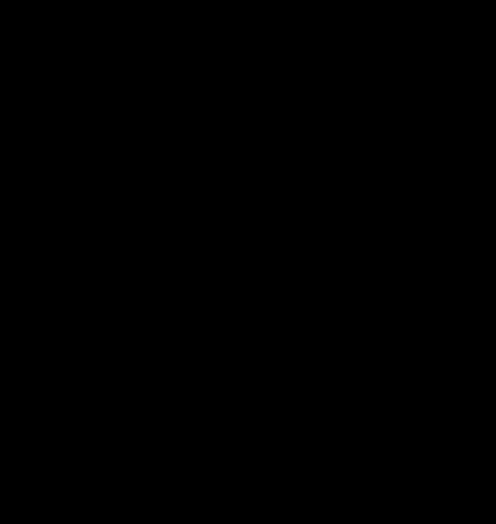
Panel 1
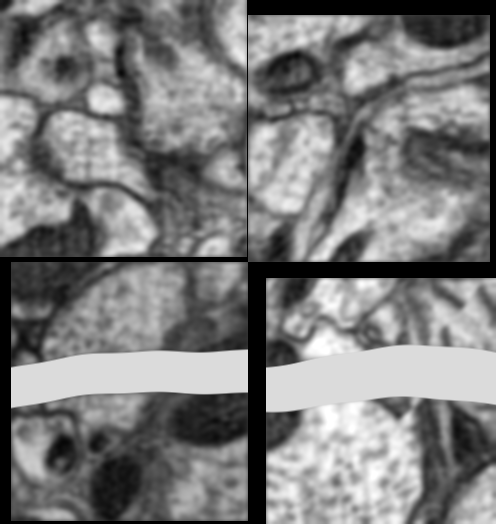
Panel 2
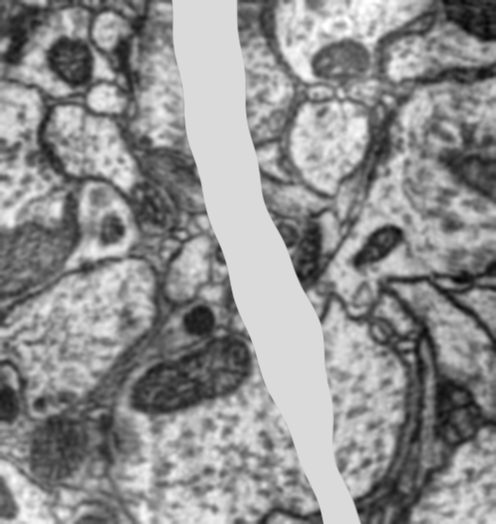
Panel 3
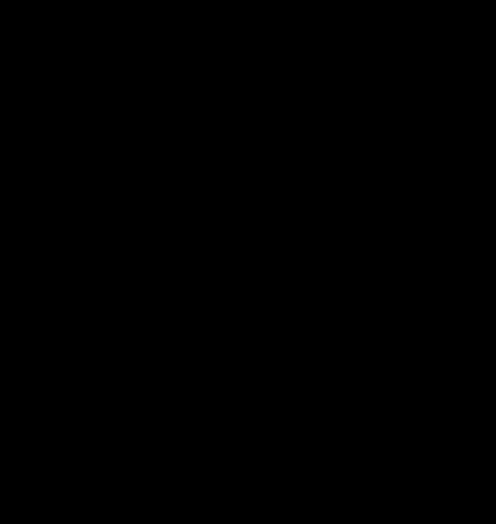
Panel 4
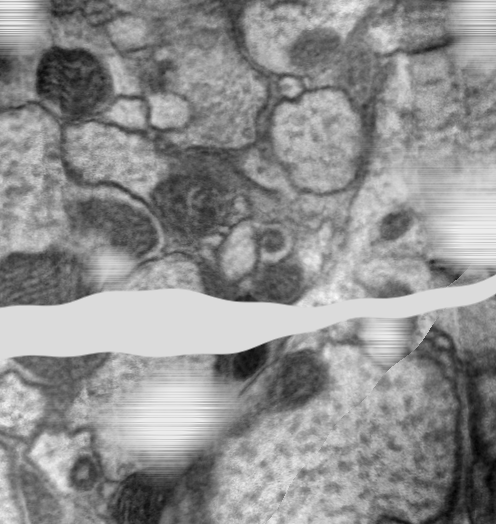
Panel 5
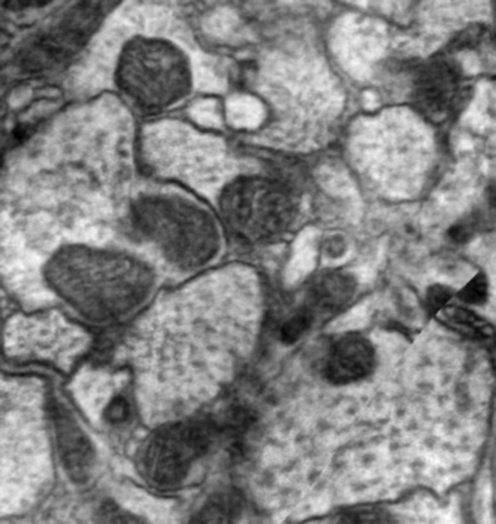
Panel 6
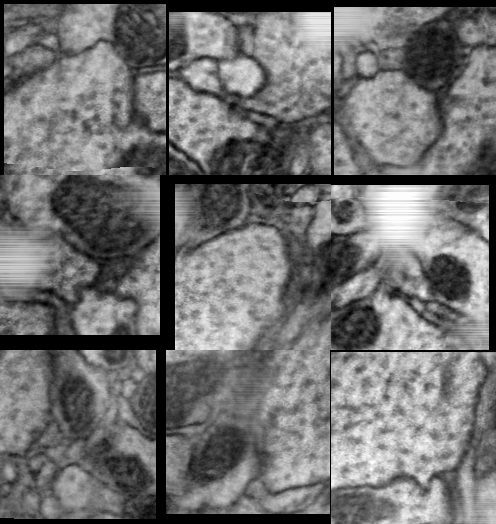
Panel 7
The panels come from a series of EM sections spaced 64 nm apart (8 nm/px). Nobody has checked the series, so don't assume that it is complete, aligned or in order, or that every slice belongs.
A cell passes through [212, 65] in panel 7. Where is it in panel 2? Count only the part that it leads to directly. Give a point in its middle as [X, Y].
[105, 100]

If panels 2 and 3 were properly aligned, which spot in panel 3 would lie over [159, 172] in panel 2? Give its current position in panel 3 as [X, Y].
[145, 169]

